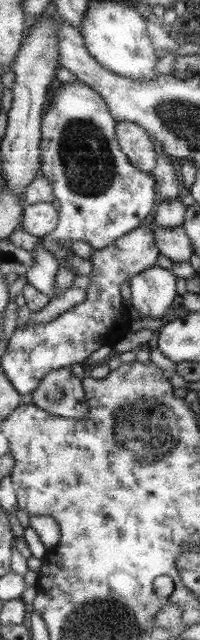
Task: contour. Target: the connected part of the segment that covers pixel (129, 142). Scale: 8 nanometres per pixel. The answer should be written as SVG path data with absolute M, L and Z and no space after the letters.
M121 121L117 126L117 136L123 153L129 157L131 163L153 174L161 147L152 135L131 121Z

